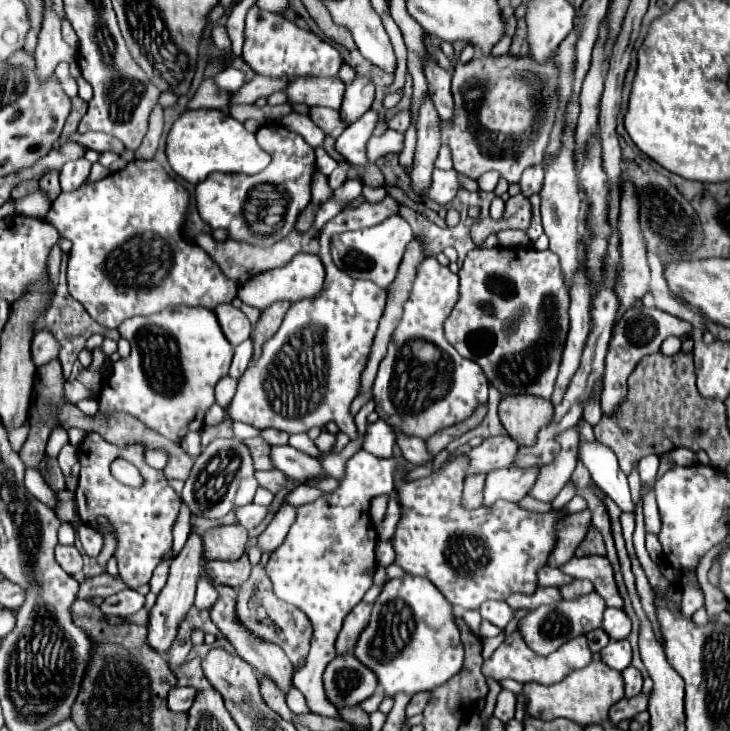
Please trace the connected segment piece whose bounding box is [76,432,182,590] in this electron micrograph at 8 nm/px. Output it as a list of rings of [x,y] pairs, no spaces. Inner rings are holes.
[[[90,432],[78,448],[78,458],[82,464],[80,482],[76,490],[76,506],[78,506],[80,520],[86,526],[92,526],[96,530],[98,530],[96,526],[98,516],[106,516],[110,520],[110,524],[116,530],[116,538],[118,538],[116,558],[118,558],[120,578],[130,588],[136,590],[138,586],[150,582],[154,568],[170,552],[172,528],[178,518],[182,500],[168,486],[162,470],[154,470],[144,462],[144,448],[138,448],[138,446],[118,448],[114,444],[108,444],[102,436]],[[116,458],[124,458],[140,470],[140,474],[144,476],[144,484],[140,488],[128,488],[112,478],[110,464]]]

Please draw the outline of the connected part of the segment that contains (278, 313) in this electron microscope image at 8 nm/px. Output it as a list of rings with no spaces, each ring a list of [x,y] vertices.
[[[274,302],[270,304],[260,320],[256,322],[254,326],[254,332],[252,332],[252,342],[254,342],[254,358],[260,356],[260,350],[262,350],[262,344],[280,328],[282,324],[282,318],[286,314],[286,310],[290,308],[290,302]]]

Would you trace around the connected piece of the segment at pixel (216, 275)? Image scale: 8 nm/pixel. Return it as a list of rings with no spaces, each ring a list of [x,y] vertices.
[[[132,160],[122,170],[98,182],[82,184],[74,192],[62,192],[46,220],[60,236],[72,242],[68,258],[68,290],[86,312],[106,328],[118,328],[132,316],[150,316],[172,306],[204,306],[214,310],[218,304],[236,298],[238,284],[224,276],[220,266],[206,252],[184,238],[182,226],[188,208],[188,192],[156,160]]]

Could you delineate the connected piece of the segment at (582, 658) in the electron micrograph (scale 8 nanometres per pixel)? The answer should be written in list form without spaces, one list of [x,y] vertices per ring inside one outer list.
[[[514,632],[496,648],[496,652],[492,654],[490,660],[484,661],[482,673],[486,678],[493,678],[498,682],[513,679],[522,684],[534,681],[543,685],[551,685],[562,680],[564,676],[568,676],[572,670],[590,664],[590,660],[592,660],[592,652],[590,652],[584,636],[578,636],[578,640],[570,640],[570,642],[562,644],[562,648],[558,648],[550,656],[540,656],[526,646],[526,642],[522,640],[522,636],[518,636],[518,632]]]

